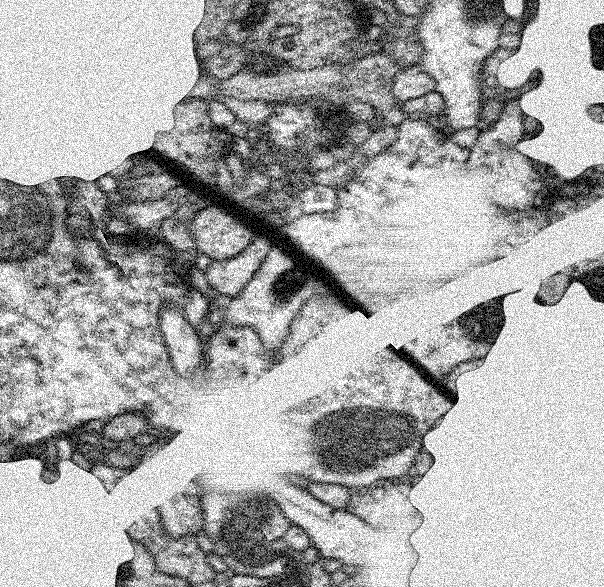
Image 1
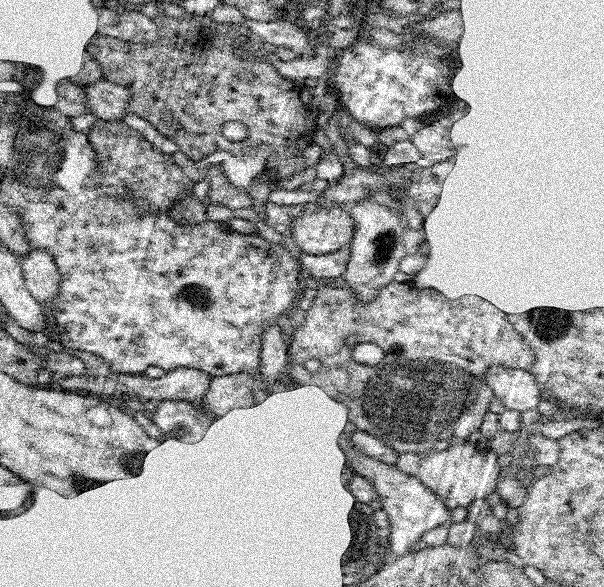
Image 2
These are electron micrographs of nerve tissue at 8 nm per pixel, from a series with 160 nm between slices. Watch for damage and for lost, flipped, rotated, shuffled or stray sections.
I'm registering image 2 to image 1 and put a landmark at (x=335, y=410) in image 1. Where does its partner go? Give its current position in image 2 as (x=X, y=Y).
(x=402, y=363)

